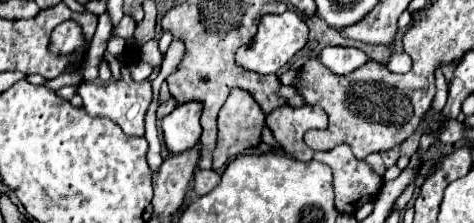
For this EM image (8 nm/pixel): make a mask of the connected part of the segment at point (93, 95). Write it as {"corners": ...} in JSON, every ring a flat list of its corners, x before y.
{"corners":[[122,68,122,80,120,82,106,82,106,84,94,84,94,82,80,82,78,94,84,100,84,110,90,116,104,116,114,120,128,136,144,136,144,120,148,106,152,104,152,82,142,80,134,82,130,78,130,70]]}

